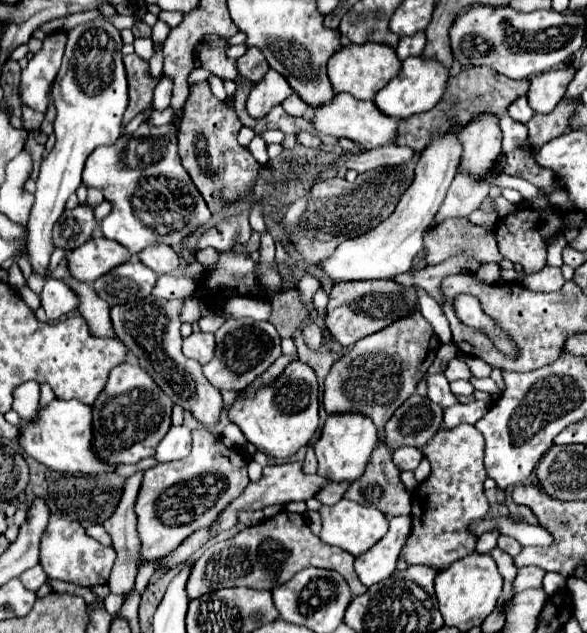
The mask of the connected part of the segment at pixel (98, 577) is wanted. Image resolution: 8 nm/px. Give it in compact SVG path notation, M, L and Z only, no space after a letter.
M57 515L49 517L49 525L41 537L41 561L39 561L49 579L75 583L79 587L105 585L115 557L117 555L111 547L103 547L95 539L91 539L77 521L67 521Z

